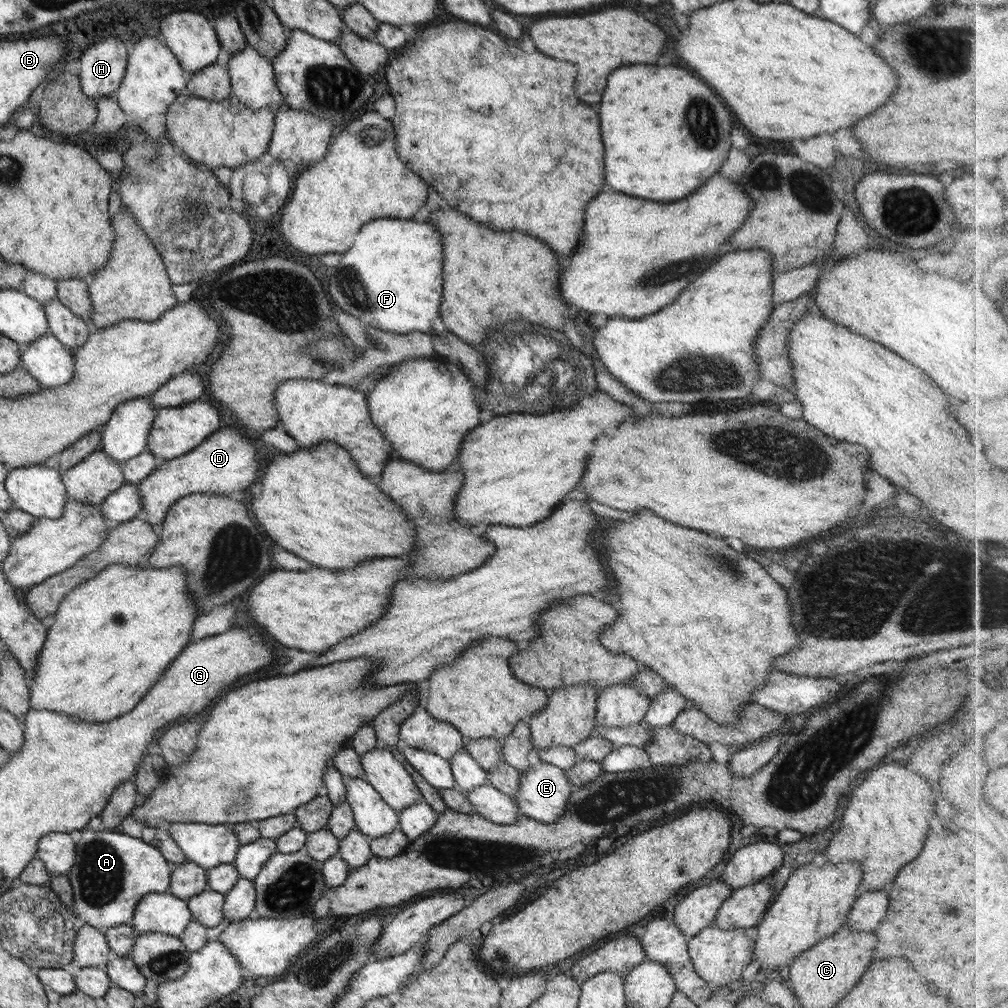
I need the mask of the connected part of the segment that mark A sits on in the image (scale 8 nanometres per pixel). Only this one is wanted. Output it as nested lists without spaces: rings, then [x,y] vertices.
[[[87,827],[82,829],[81,839],[77,846],[75,866],[71,873],[66,874],[73,888],[72,910],[79,916],[83,924],[105,930],[112,926],[131,925],[134,921],[135,910],[139,902],[148,893],[166,893],[180,899],[189,899],[209,889],[208,871],[194,862],[173,866],[168,862],[159,847],[144,842],[143,839],[133,838],[124,832],[94,831]]]

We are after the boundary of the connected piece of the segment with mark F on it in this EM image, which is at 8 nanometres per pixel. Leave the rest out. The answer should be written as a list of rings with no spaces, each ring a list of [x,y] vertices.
[[[382,218],[368,222],[356,234],[354,246],[342,256],[340,264],[332,268],[328,292],[338,308],[378,330],[394,334],[433,333],[432,322],[438,318],[442,302],[442,242],[438,230],[428,222],[416,220]]]

